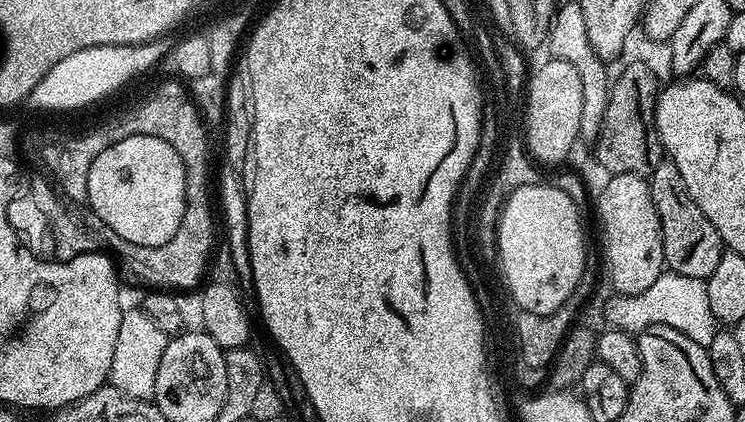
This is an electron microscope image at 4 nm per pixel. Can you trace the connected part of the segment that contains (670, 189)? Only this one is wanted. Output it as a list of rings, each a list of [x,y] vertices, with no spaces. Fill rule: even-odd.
[[[660,159],[647,181],[662,226],[662,246],[667,271],[686,274],[686,278],[707,280],[710,274],[714,274],[714,270],[718,270],[718,262],[726,251],[723,238],[718,230],[714,230],[710,218],[706,218],[706,214],[702,214],[702,210],[698,210],[696,203],[688,197],[682,174],[678,174],[678,166],[674,166],[672,160]]]

